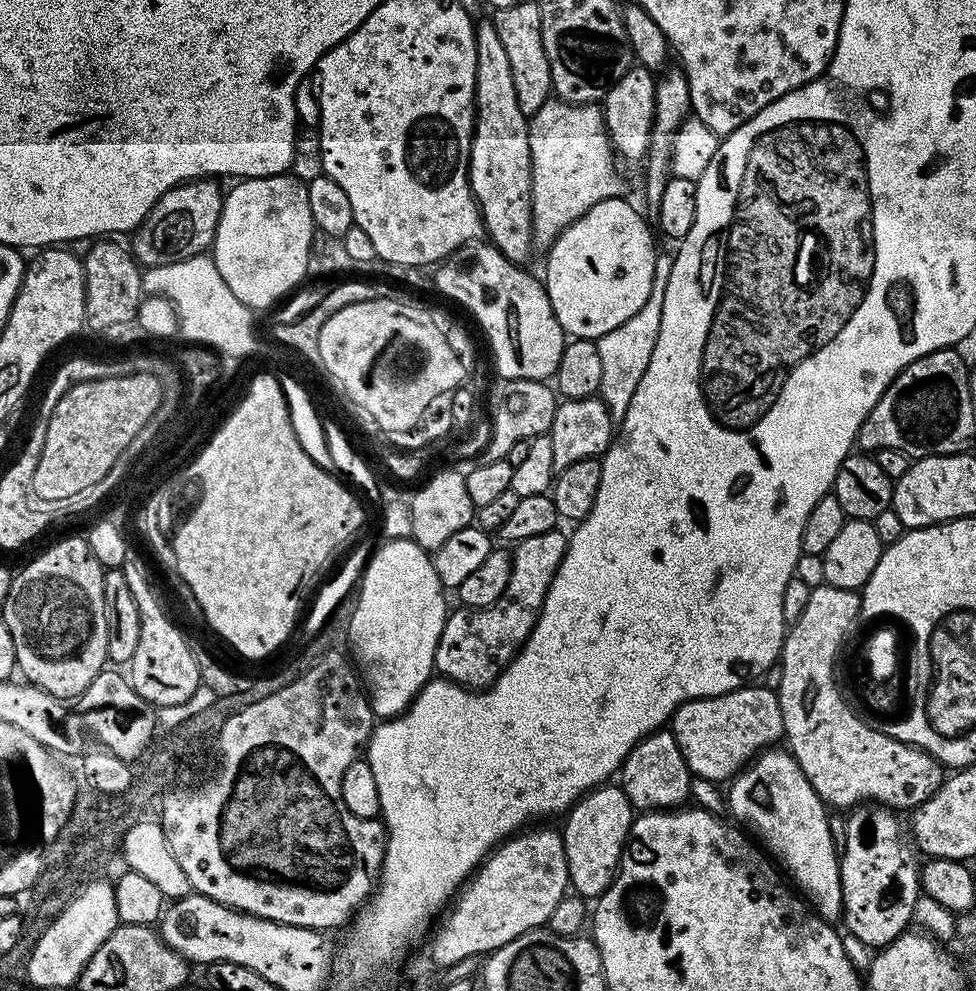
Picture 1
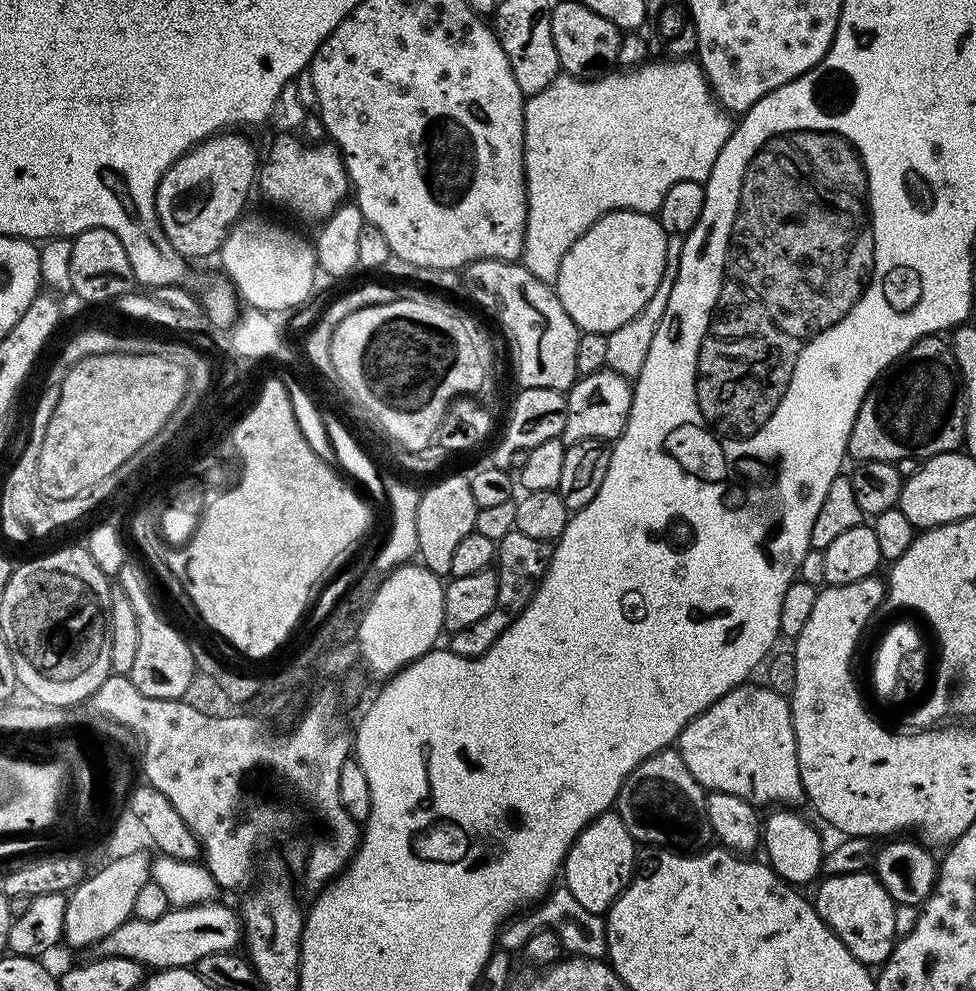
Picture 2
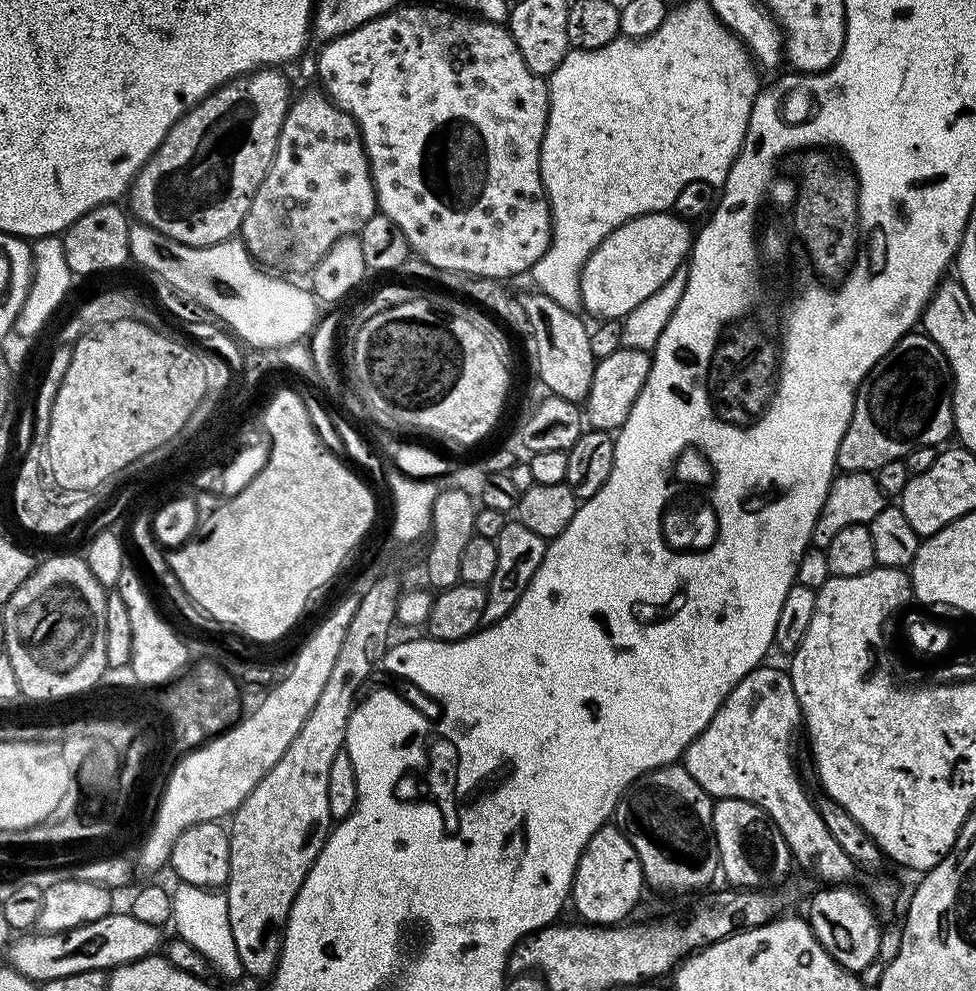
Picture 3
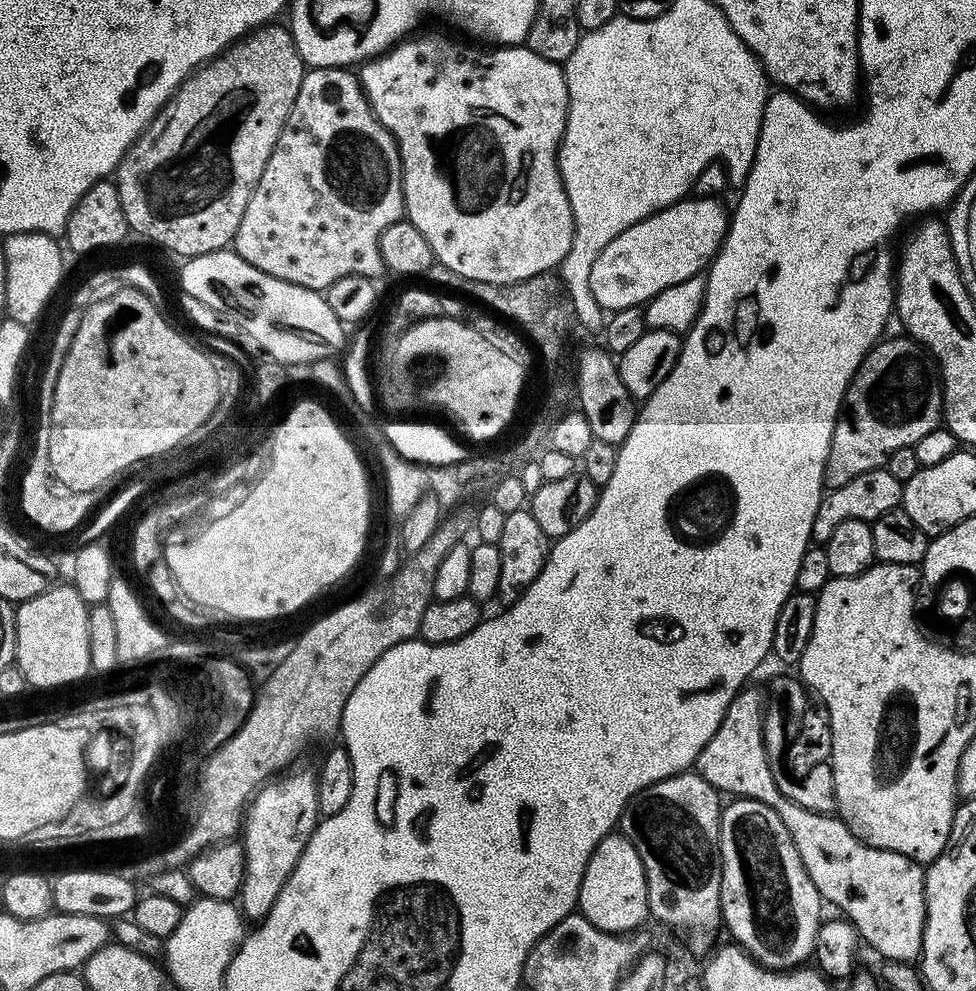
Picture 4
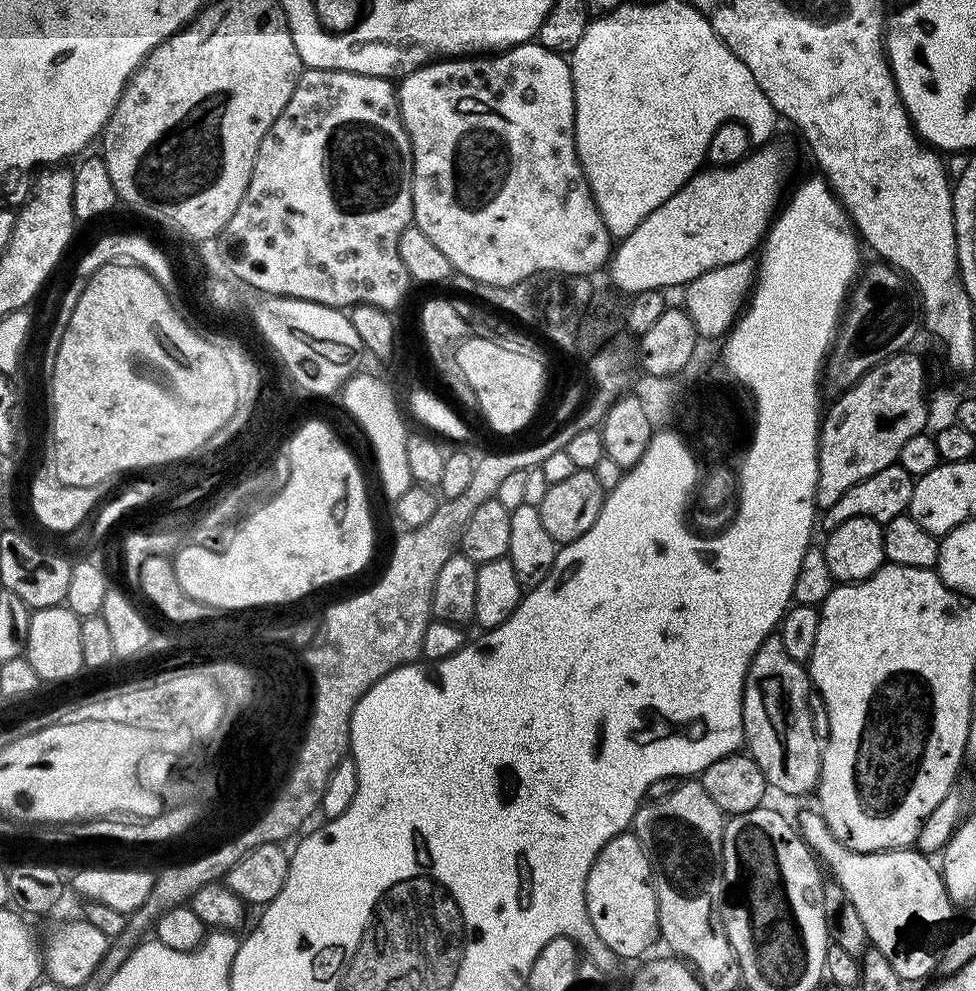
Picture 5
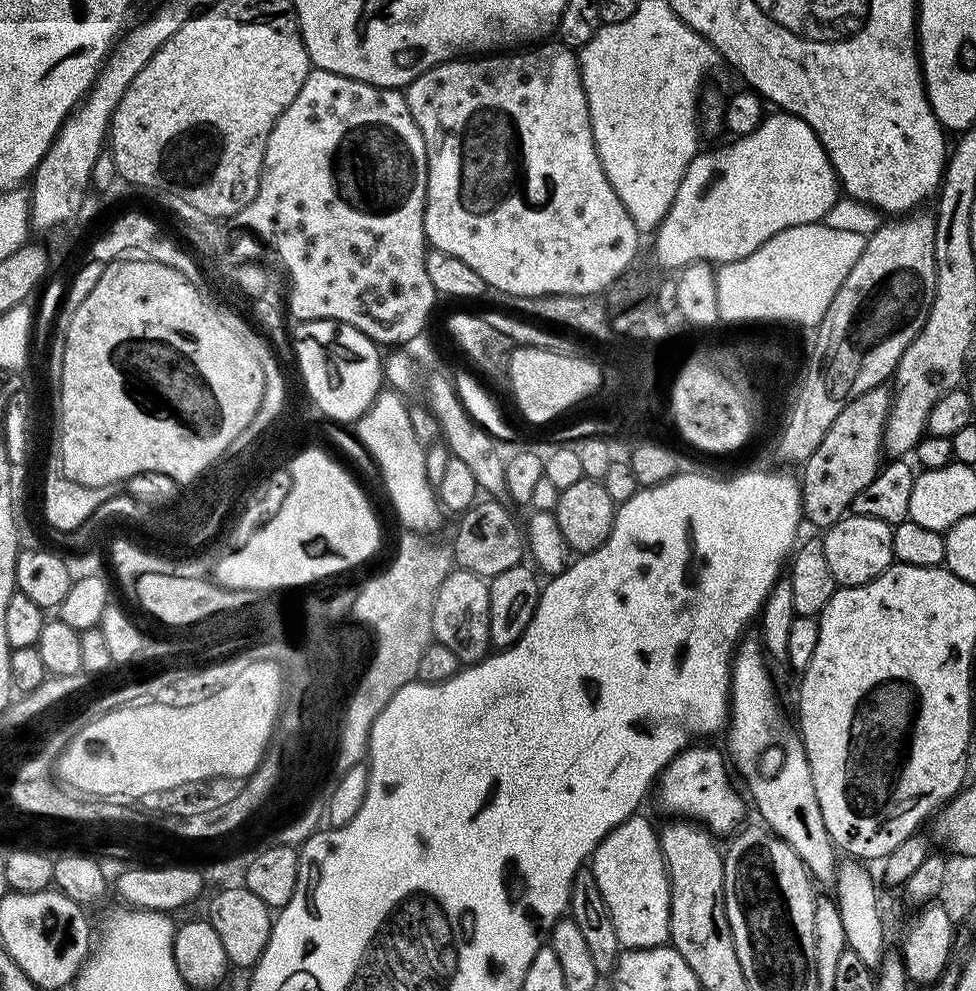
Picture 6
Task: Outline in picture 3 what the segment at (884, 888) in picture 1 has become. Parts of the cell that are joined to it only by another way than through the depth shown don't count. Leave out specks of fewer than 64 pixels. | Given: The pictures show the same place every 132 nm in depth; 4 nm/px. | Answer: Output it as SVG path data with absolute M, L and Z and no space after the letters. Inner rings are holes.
M824 886L821 887L821 892L813 891L806 904L806 909L808 908L806 919L814 930L818 942L828 951L830 958L834 958L834 962L841 964L848 972L864 974L864 971L880 956L882 924L876 921L876 916L872 913L873 905L866 899L865 893L863 896L862 893L848 887L852 886Z

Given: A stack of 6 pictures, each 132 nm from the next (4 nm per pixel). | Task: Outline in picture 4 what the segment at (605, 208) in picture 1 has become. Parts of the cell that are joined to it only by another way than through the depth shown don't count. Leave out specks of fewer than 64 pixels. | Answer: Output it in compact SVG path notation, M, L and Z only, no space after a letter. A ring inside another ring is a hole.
M711 196L685 198L630 226L630 230L622 230L622 234L618 234L618 238L614 238L614 242L610 242L606 250L602 250L602 254L598 254L594 270L590 270L590 290L600 303L601 309L615 310L647 305L655 301L662 290L675 284L686 284L692 277L701 275L712 263L716 251L722 246L724 236L728 233L730 212L727 207L724 209L720 202Z

